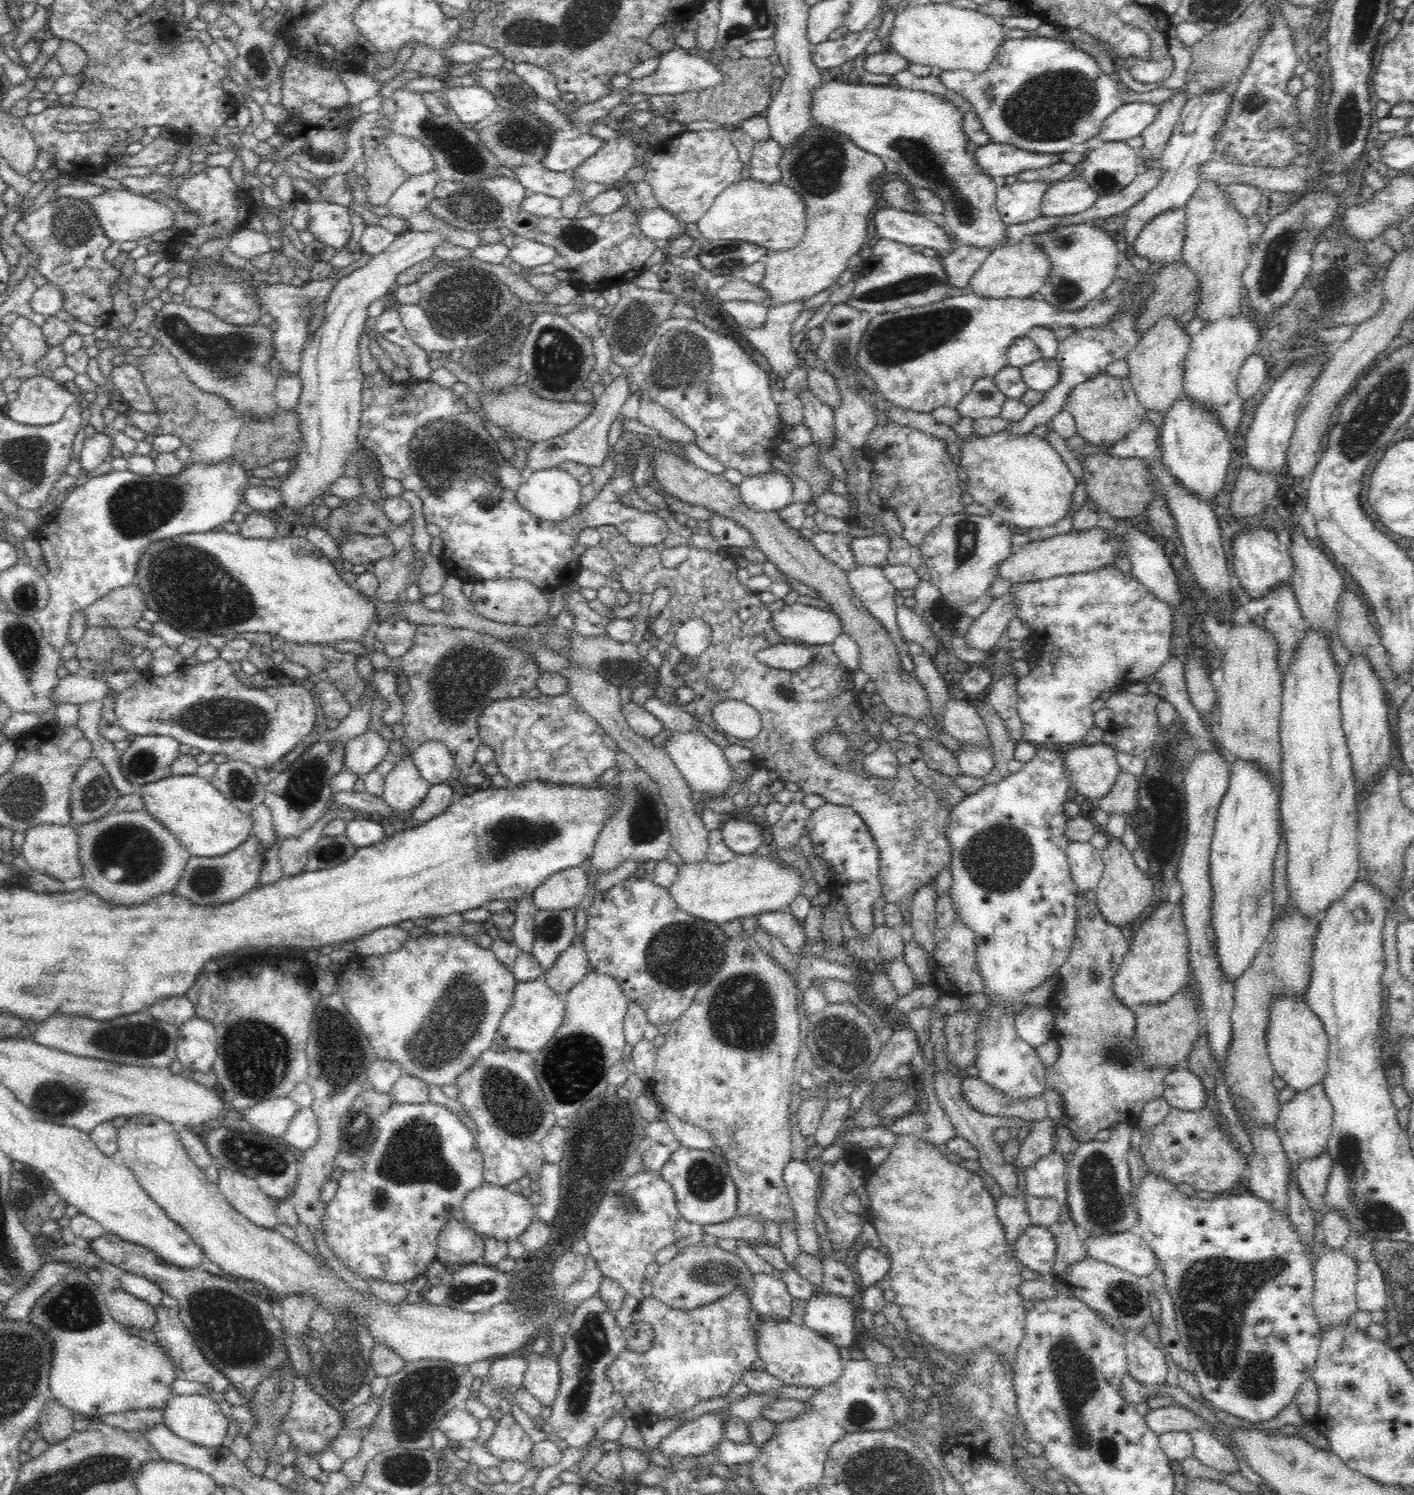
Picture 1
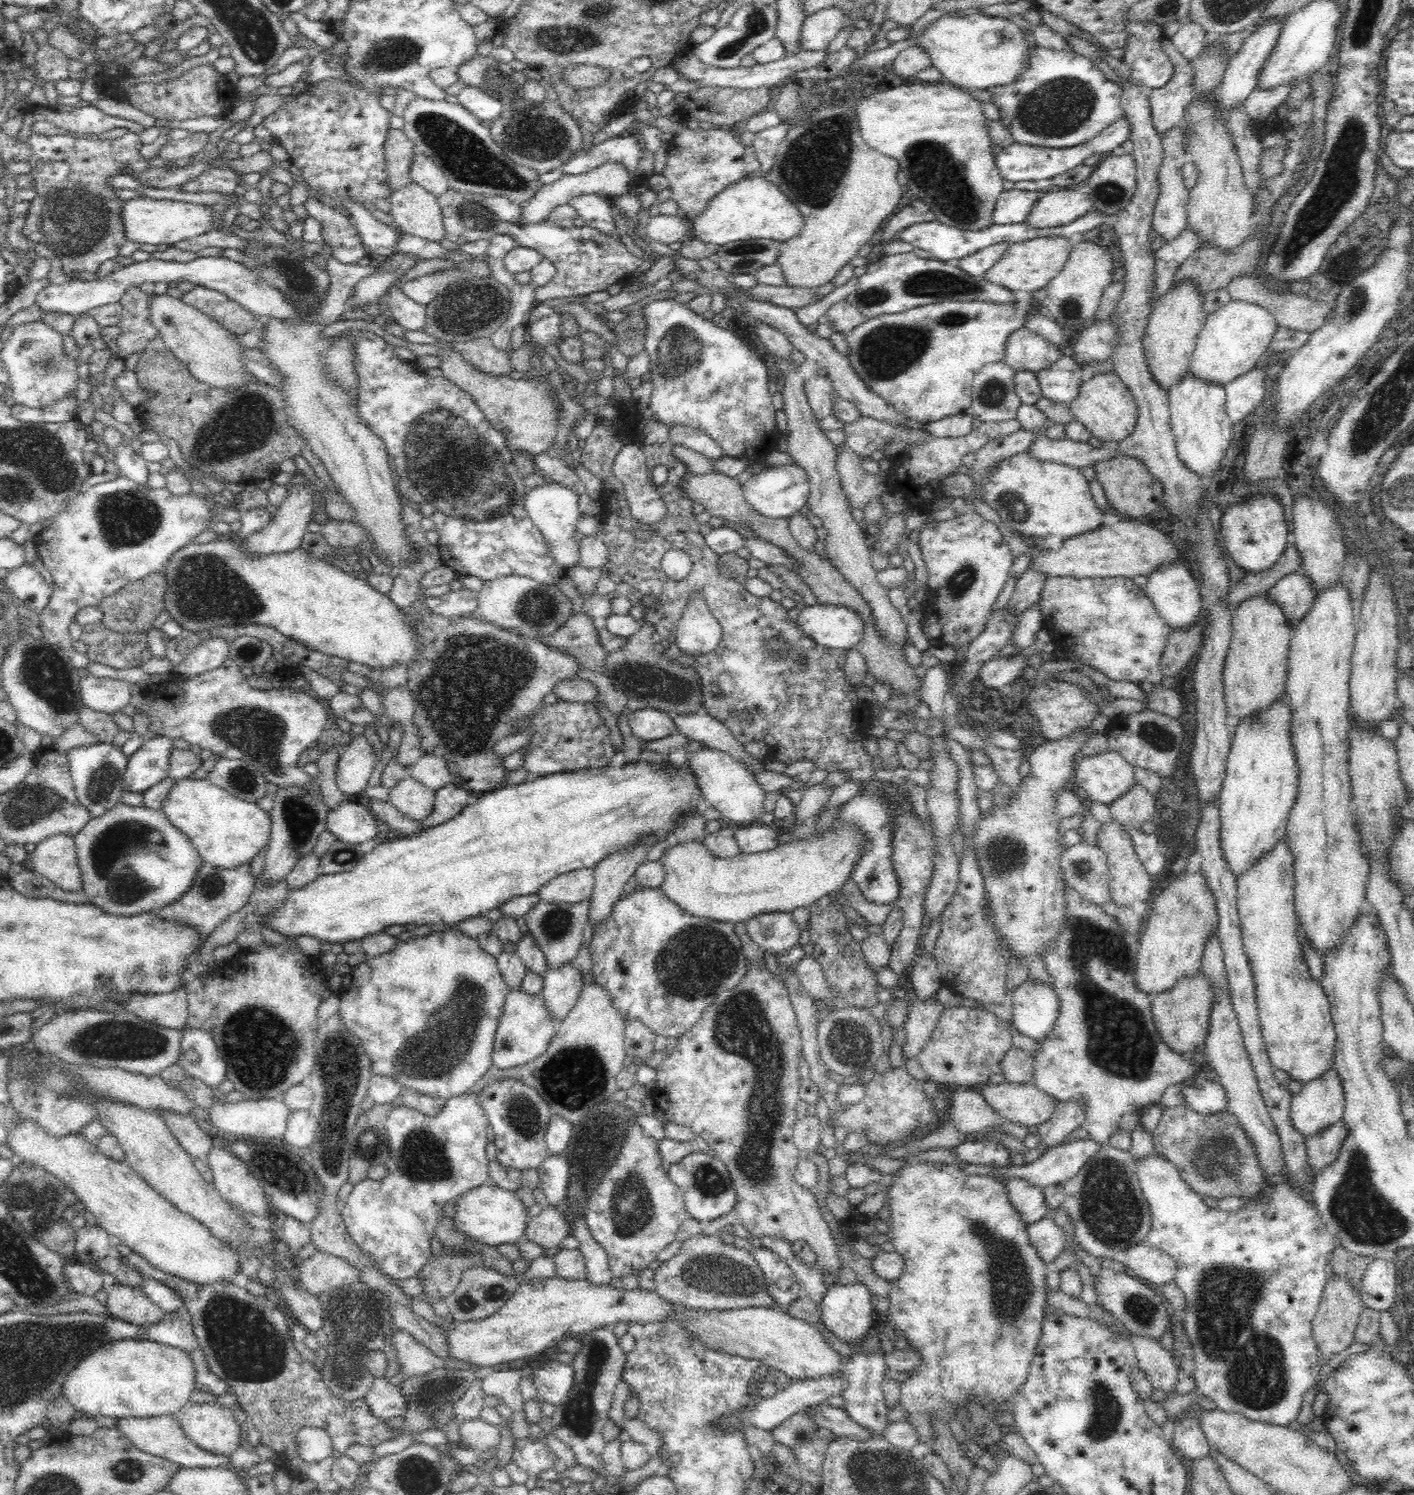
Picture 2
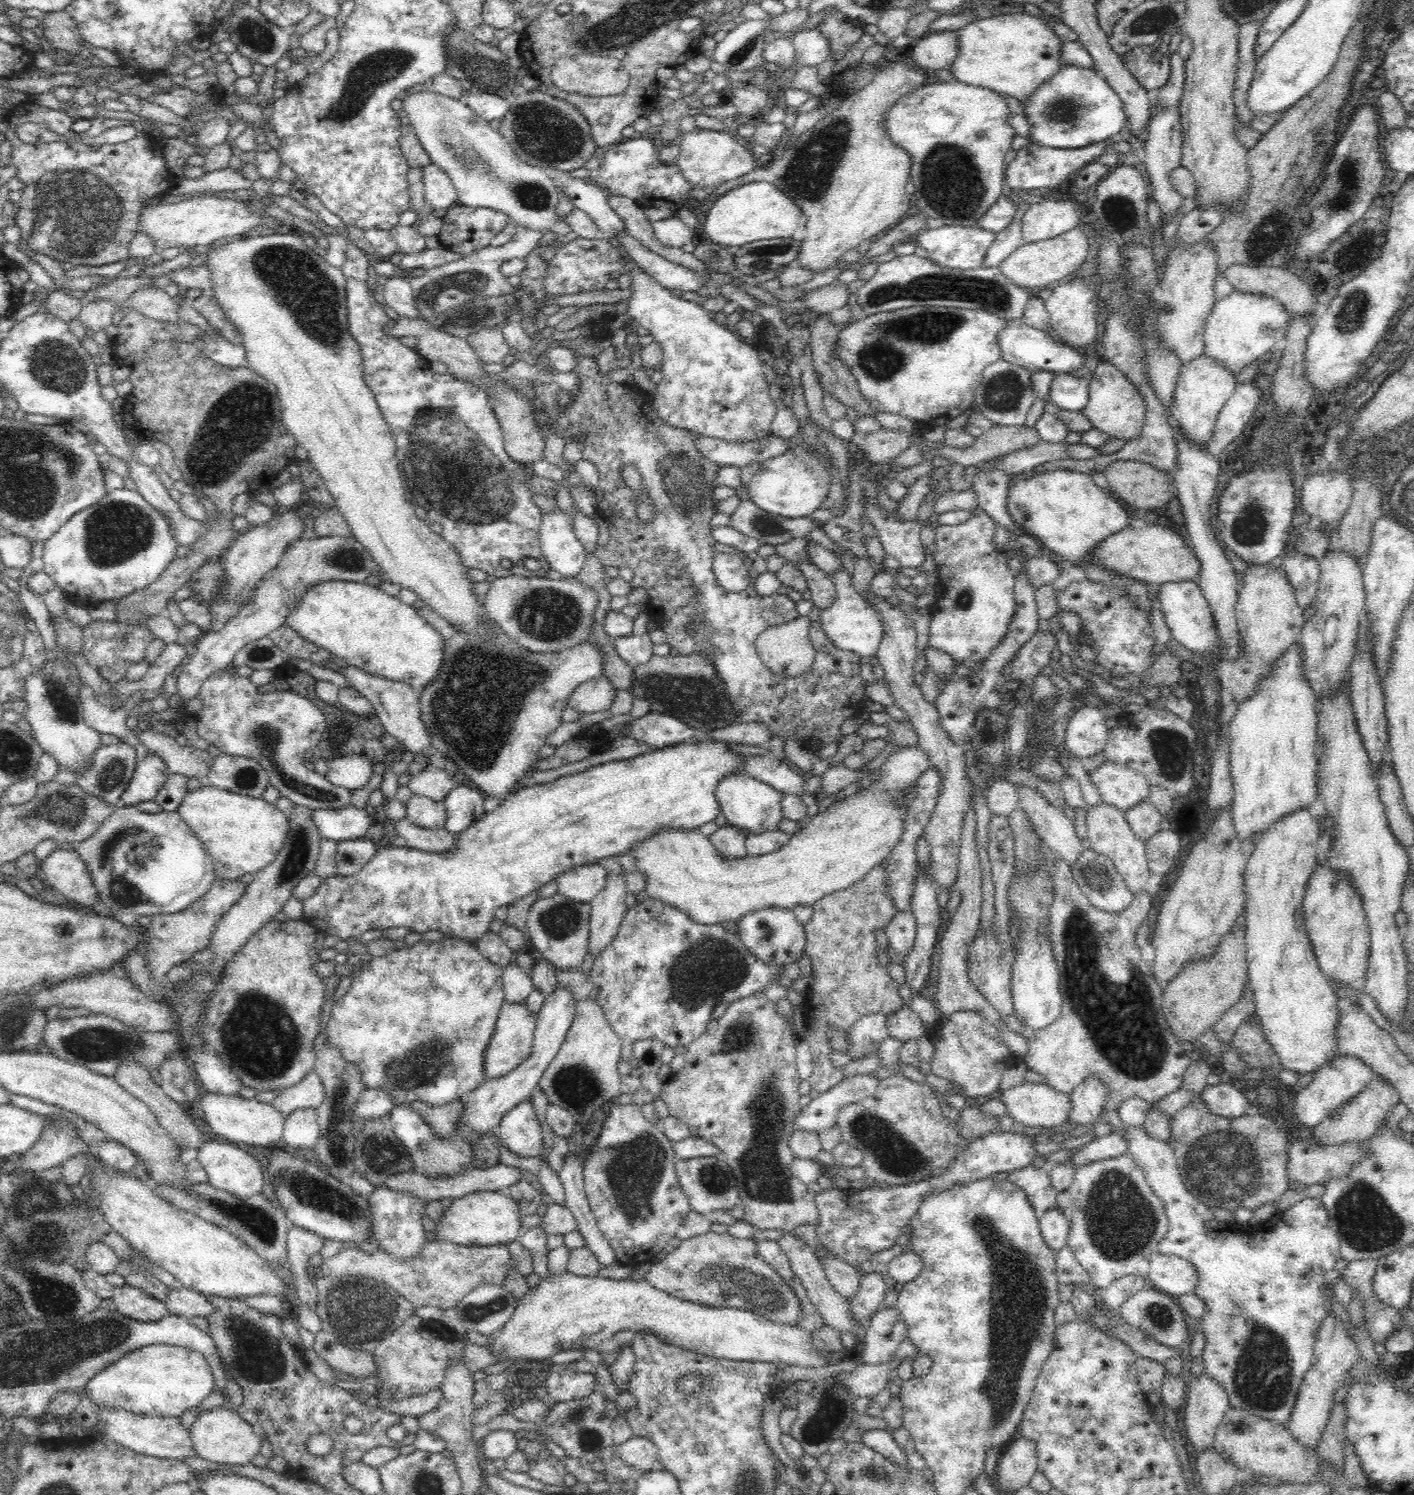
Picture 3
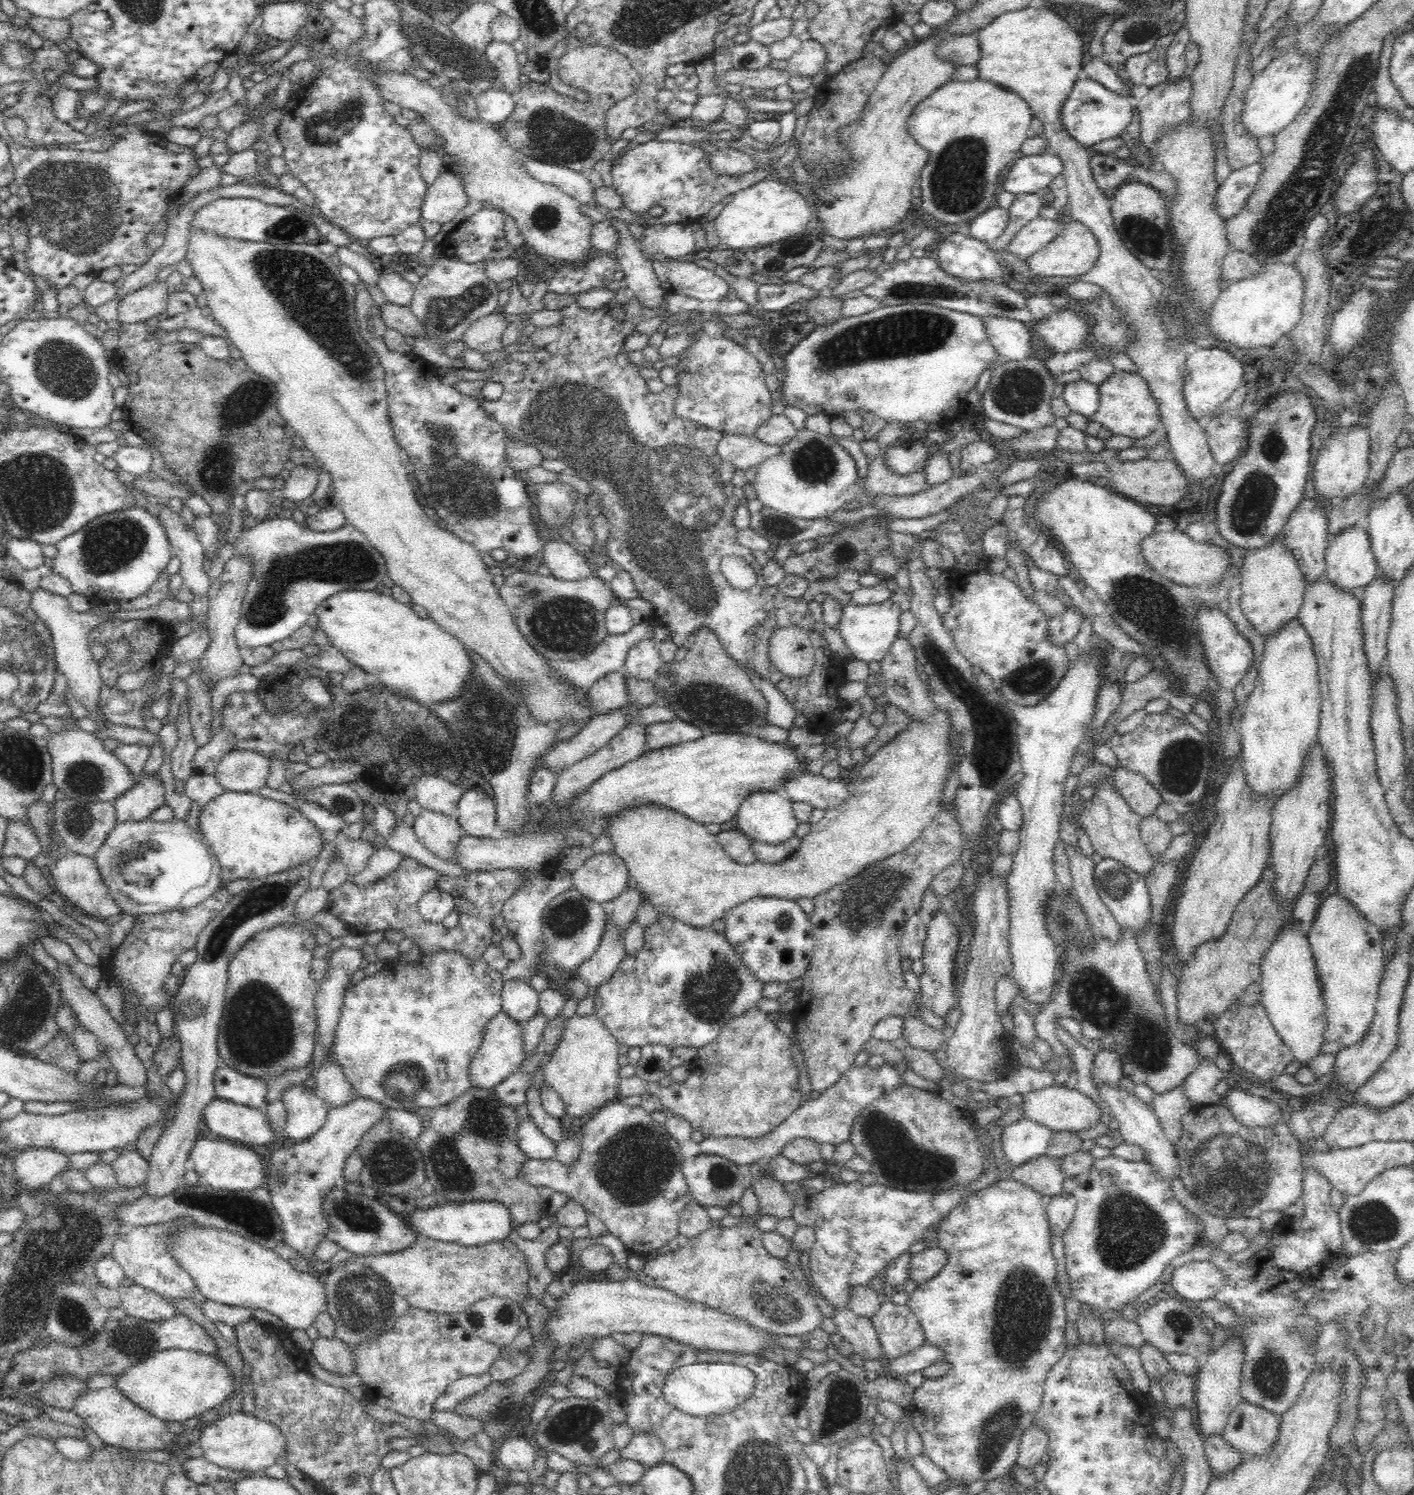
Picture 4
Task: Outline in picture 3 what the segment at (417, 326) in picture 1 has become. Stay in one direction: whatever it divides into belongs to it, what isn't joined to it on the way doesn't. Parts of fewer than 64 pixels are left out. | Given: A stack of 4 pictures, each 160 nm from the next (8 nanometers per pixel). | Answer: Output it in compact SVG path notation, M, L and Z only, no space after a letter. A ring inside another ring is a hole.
M390 277L380 282L383 286L385 303L396 311L398 316L404 318L418 317L416 299L413 295L413 288L408 279Z

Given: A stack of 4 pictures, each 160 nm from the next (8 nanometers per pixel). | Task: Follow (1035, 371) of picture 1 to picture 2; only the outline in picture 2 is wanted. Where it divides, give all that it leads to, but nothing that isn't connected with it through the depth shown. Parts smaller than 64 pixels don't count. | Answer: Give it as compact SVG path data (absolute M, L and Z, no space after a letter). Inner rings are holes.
M1069 355L1039 370L1037 379L1044 398L1063 405L1069 405L1078 398L1084 384L1082 369Z

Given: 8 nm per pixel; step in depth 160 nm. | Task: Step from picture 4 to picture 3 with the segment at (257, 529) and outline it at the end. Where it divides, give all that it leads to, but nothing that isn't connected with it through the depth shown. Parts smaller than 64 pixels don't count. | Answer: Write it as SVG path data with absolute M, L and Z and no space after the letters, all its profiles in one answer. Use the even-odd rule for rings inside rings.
M352 534L316 535L314 538L300 537L292 540L292 544L288 544L288 548L280 556L276 566L257 585L250 602L244 604L228 626L222 632L209 633L208 636L189 645L191 651L187 660L188 665L182 665L182 672L177 677L178 690L175 704L182 708L189 700L198 700L200 689L207 678L223 671L244 646L269 638L278 628L288 627L290 614L300 608L300 602L304 600L304 596L318 584L338 580L367 584L370 576L381 576L381 568L364 545L360 544Z

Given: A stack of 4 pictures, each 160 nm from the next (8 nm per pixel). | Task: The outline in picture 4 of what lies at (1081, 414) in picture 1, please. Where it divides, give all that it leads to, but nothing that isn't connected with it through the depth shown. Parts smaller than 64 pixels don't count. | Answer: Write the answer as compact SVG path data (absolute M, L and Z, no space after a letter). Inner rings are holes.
M1116 371L1099 388L1099 407L1092 420L1105 426L1109 431L1120 436L1143 439L1162 426L1158 401L1156 397L1152 397L1152 389L1148 387L1148 382L1138 373Z

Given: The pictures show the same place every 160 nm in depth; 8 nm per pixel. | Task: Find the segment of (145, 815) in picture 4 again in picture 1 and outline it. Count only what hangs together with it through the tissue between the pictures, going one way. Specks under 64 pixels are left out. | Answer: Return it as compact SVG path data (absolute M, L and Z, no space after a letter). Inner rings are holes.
M137 736L121 756L122 774L138 789L169 777L180 744L170 736Z

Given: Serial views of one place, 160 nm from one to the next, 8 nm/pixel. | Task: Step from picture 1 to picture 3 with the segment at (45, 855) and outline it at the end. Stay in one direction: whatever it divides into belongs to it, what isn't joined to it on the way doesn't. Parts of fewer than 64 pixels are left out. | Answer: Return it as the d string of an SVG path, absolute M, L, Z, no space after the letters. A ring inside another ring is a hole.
M54 849L41 863L45 884L67 898L70 905L94 911L100 897L84 859L75 849Z

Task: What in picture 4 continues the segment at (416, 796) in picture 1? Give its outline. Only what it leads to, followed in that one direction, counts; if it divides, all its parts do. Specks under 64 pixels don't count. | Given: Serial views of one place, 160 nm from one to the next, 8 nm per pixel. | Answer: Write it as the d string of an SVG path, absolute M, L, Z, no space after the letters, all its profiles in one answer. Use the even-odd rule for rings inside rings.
M423 810L415 817L412 830L424 848L445 864L458 866L459 842L466 835L456 816Z

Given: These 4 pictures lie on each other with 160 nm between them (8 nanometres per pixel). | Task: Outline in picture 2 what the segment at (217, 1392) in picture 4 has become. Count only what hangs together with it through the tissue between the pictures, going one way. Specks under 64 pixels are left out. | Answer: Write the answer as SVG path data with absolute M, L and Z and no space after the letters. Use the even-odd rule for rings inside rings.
M146 1339L106 1343L104 1348L98 1348L92 1352L92 1356L76 1365L63 1384L63 1396L76 1410L83 1410L84 1416L107 1416L113 1419L147 1419L162 1415L174 1417L190 1402L194 1390L197 1390L197 1376L192 1357L183 1349Z

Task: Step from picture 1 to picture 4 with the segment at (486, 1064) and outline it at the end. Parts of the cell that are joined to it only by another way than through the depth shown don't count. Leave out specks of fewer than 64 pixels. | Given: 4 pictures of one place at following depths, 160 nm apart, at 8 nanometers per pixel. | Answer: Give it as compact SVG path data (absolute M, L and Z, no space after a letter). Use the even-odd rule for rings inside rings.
M528 1118L520 1119L520 1128L518 1128L518 1141L522 1152L528 1159L532 1160L550 1160L556 1159L556 1148L552 1140L536 1127L535 1122Z

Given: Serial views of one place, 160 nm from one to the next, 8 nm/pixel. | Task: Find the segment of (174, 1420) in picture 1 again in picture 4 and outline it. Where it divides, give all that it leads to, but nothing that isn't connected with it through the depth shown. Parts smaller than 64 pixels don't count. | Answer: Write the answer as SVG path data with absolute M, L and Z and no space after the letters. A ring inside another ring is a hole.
M245 1412L230 1413L209 1424L202 1431L199 1445L203 1457L226 1470L249 1475L266 1474L267 1470L285 1458L287 1440L283 1432L271 1422L260 1420Z

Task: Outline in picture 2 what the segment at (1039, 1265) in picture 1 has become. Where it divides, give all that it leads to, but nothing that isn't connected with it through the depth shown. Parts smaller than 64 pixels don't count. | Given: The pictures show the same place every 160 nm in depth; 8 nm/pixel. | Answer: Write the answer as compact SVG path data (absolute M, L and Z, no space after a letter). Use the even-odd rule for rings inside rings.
M1051 1217L1042 1218L1029 1225L1027 1231L1033 1247L1046 1262L1055 1262L1056 1258L1065 1255L1064 1234Z

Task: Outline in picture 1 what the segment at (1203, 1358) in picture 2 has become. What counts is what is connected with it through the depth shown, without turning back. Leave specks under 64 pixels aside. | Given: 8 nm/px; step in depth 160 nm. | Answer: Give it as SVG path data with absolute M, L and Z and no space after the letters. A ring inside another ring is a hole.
M1146 1172L1138 1184L1137 1204L1138 1213L1140 1213L1140 1223L1138 1229L1145 1243L1154 1251L1159 1258L1159 1266L1165 1276L1167 1289L1174 1303L1176 1312L1176 1326L1180 1332L1180 1338L1190 1352L1190 1358L1194 1360L1190 1366L1194 1366L1193 1373L1196 1375L1200 1392L1216 1408L1246 1420L1252 1424L1261 1422L1270 1422L1276 1418L1290 1403L1294 1402L1300 1386L1310 1380L1312 1373L1315 1371L1316 1363L1320 1359L1320 1341L1322 1338L1316 1315L1314 1314L1312 1299L1315 1281L1315 1260L1317 1259L1316 1250L1320 1235L1315 1233L1315 1243L1303 1244L1299 1239L1294 1221L1290 1218L1290 1211L1286 1209L1276 1209L1276 1205L1258 1198L1252 1192L1245 1194L1233 1193L1229 1195L1217 1196L1211 1202L1199 1199L1196 1196L1188 1197L1178 1189L1178 1184L1169 1181L1167 1178L1160 1176L1157 1172ZM1262 1322L1272 1322L1273 1331L1264 1338L1256 1336L1256 1326Z

